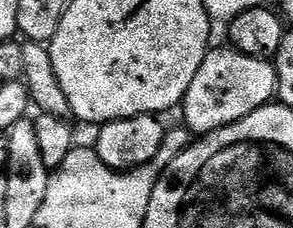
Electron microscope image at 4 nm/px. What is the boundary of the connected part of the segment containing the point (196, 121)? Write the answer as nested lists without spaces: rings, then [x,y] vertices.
[[[231,45],[224,46],[214,46],[207,52],[203,65],[199,65],[199,73],[195,73],[195,81],[191,81],[183,100],[184,126],[197,137],[210,135],[212,131],[223,129],[227,125],[255,113],[255,109],[274,102],[277,93],[277,69],[270,60],[256,59],[247,53],[236,51]]]

